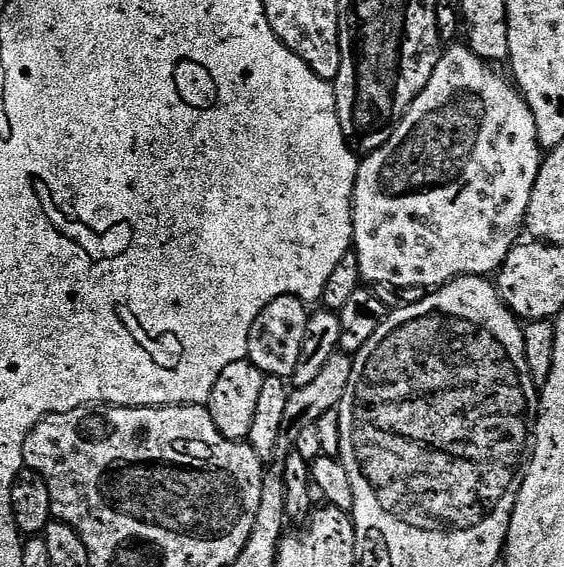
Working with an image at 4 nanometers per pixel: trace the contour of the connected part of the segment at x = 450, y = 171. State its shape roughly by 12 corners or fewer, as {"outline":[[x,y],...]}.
{"outline":[[441,53],[359,163],[361,283],[428,292],[499,271],[532,182],[492,154],[518,94]]}

